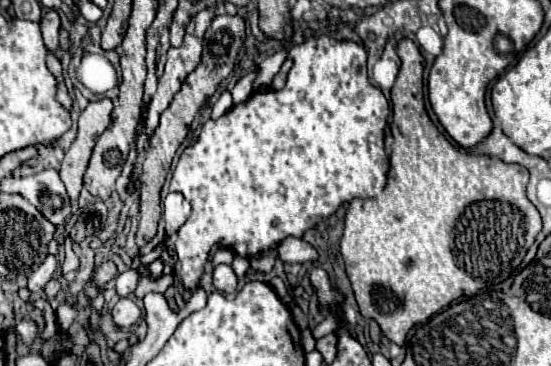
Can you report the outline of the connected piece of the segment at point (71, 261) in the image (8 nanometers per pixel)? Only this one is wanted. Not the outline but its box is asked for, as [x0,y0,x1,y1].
[61,236,80,274]

